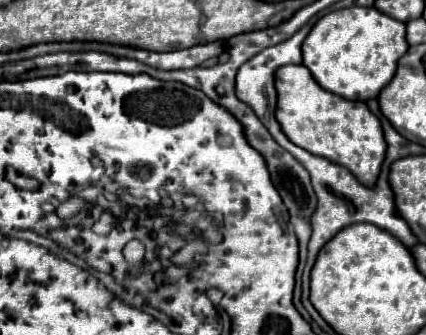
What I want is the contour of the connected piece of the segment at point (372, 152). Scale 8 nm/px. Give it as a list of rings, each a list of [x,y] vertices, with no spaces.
[[[282,66],[276,72],[276,120],[282,132],[304,150],[348,168],[362,184],[374,186],[386,158],[386,140],[380,120],[362,100],[346,100],[324,90],[304,66]]]

